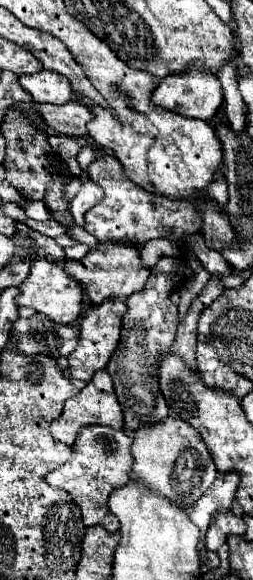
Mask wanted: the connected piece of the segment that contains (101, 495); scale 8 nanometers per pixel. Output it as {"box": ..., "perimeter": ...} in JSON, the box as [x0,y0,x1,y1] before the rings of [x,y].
{"box":[47,425,133,533],"perimeter":[[[89,425],[79,429],[77,439],[73,443],[73,455],[67,463],[59,465],[51,473],[47,473],[47,483],[57,489],[65,489],[73,501],[79,505],[83,513],[83,523],[87,527],[101,525],[111,533],[119,531],[119,519],[109,513],[107,499],[113,489],[121,487],[123,483],[129,481],[131,477],[131,465],[133,465],[133,455],[131,455],[131,443],[133,439],[125,435],[123,431],[109,429],[103,425]]]}

